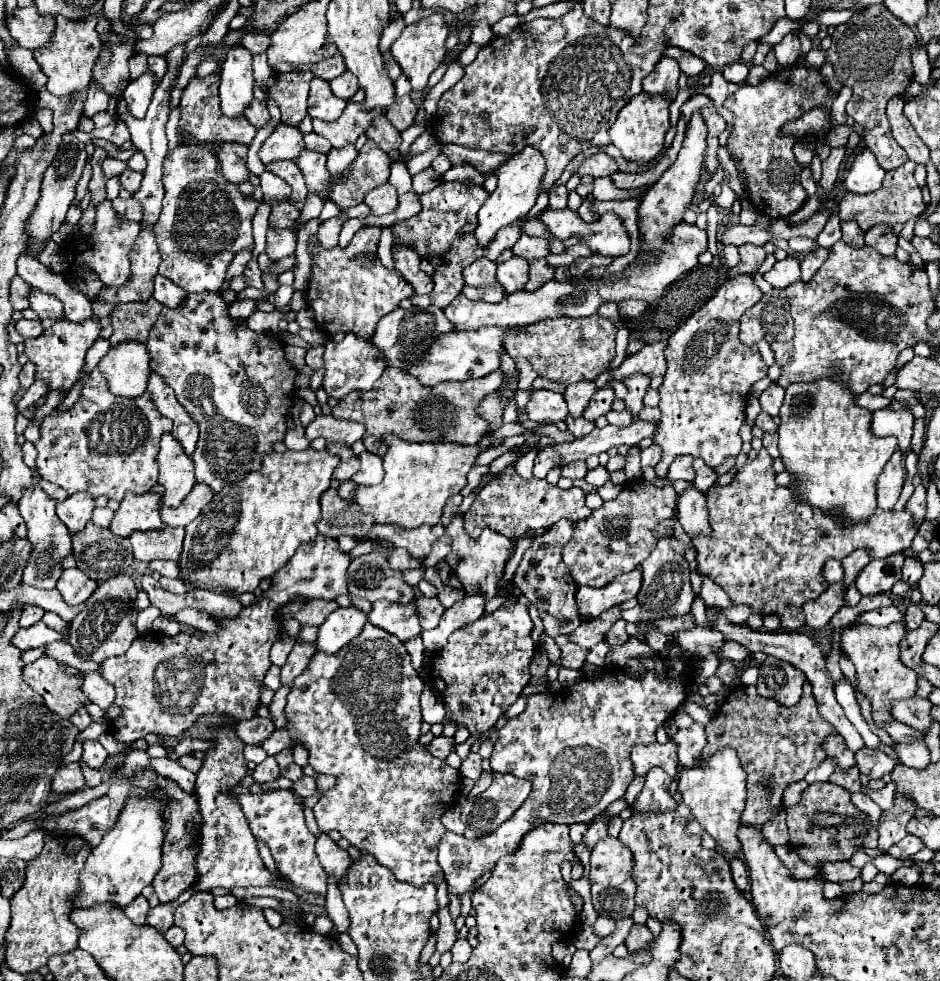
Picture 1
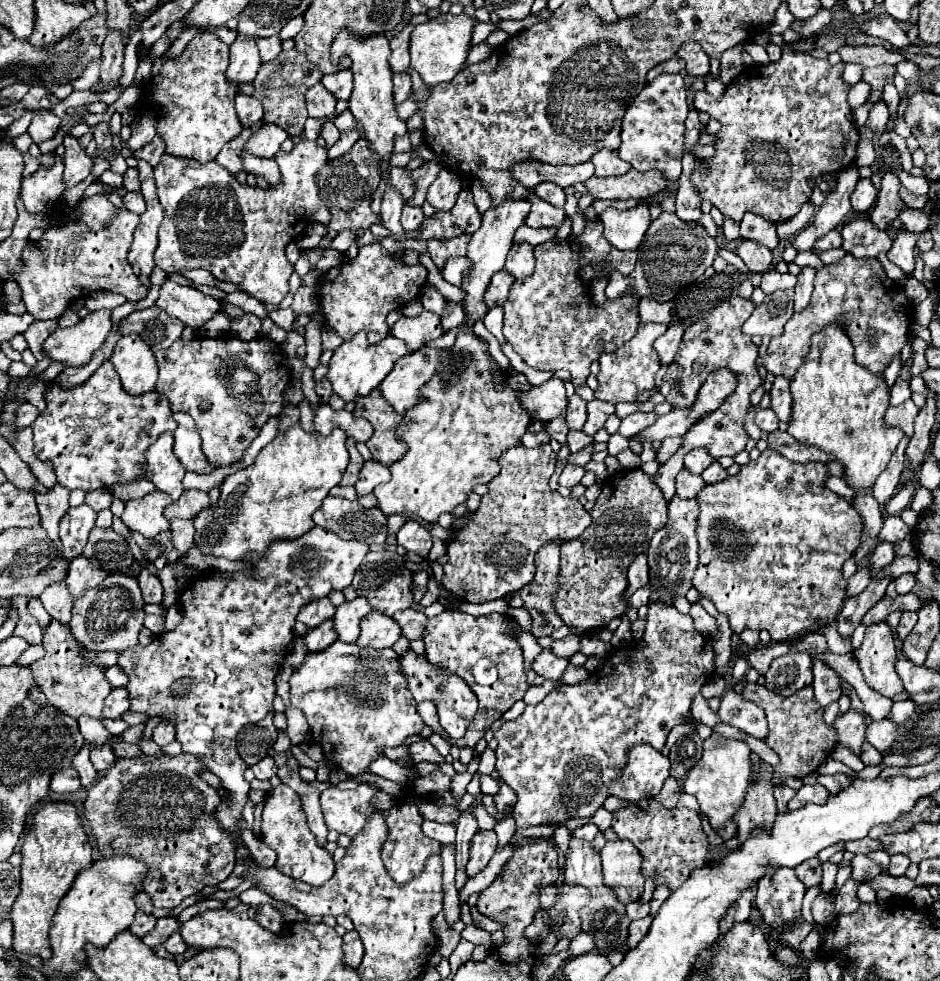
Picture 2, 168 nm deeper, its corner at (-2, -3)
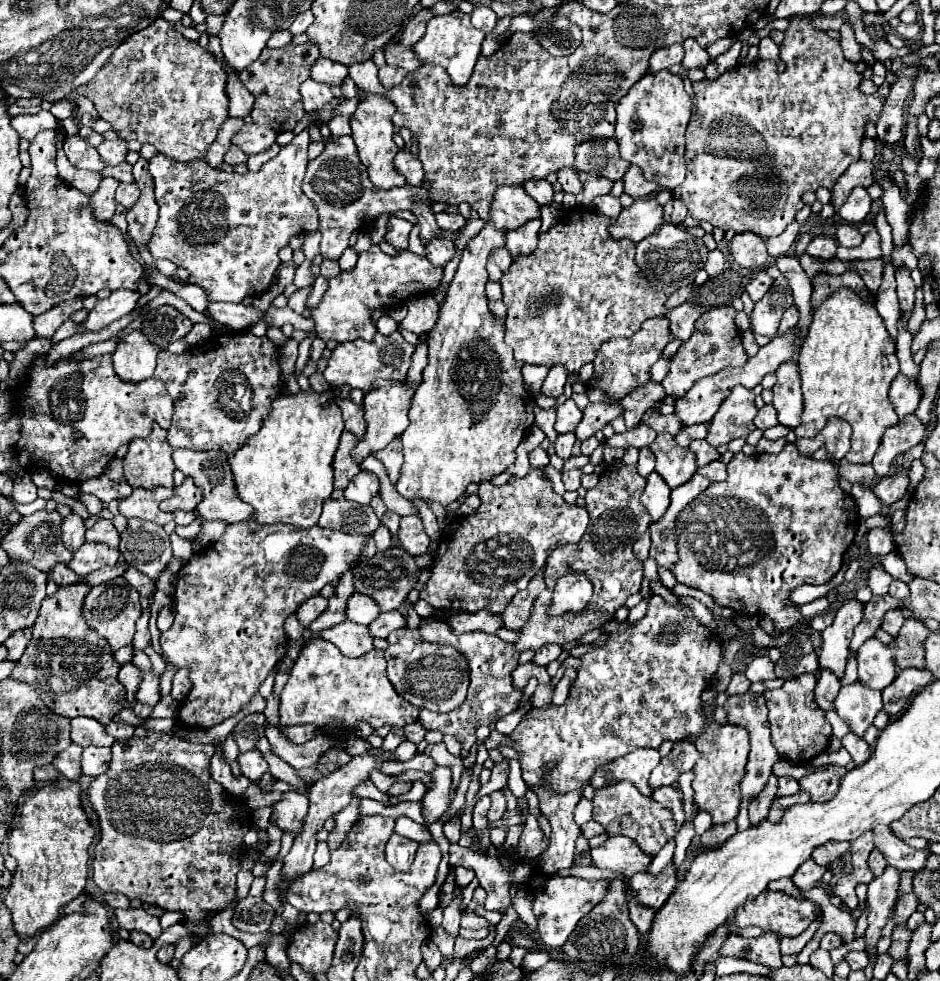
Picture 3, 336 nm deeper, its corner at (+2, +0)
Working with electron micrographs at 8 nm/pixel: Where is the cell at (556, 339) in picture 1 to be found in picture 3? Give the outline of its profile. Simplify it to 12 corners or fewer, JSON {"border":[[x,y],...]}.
{"border":[[570,208],[502,274],[506,344],[576,374],[666,314],[616,240]]}

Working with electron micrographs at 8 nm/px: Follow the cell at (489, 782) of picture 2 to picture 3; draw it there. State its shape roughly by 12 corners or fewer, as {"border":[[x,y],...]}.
{"border":[[492,792],[488,822],[502,820],[506,798],[502,792]]}

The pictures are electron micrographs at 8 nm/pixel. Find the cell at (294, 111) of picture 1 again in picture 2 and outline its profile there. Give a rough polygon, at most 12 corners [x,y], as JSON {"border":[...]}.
{"border":[[300,51],[262,63],[264,121],[304,131],[306,91],[322,73]]}

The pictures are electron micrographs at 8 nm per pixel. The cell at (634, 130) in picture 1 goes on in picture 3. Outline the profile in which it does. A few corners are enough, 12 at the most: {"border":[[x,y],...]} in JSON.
{"border":[[668,70],[616,104],[620,156],[674,190],[692,100]]}

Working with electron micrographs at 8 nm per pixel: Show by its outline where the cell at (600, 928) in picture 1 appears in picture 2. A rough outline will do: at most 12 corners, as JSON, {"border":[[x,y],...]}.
{"border":[[581,931],[572,939],[569,952],[578,956],[590,952],[593,936]]}

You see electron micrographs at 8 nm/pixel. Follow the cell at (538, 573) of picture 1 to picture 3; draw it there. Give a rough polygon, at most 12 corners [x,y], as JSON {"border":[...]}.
{"border":[[542,572],[518,592],[502,614],[508,630],[520,630],[544,590]]}

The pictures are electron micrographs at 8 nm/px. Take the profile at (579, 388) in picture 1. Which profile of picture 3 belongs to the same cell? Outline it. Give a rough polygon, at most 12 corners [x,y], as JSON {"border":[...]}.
{"border":[[572,398],[556,406],[558,434],[574,432],[582,412]]}

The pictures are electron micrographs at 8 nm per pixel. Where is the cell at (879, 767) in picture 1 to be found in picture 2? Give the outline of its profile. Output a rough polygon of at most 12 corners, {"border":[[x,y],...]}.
{"border":[[870,743],[862,745],[860,759],[864,765],[882,765],[882,753]]}

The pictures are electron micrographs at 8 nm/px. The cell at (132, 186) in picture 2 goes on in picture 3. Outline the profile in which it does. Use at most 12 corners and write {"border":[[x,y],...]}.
{"border":[[128,162],[106,166],[104,176],[114,176],[118,182],[134,182]]}

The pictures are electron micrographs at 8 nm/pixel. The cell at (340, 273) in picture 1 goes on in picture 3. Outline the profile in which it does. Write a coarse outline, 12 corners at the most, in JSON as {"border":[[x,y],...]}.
{"border":[[378,246],[310,310],[326,342],[372,340],[372,312],[434,294],[442,268]]}

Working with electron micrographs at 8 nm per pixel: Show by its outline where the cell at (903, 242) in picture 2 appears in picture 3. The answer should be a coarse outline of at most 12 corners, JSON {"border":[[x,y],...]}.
{"border":[[896,270],[900,310],[914,308],[914,282],[910,270]]}

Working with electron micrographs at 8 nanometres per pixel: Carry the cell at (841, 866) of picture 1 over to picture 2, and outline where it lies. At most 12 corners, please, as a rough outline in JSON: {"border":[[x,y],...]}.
{"border":[[866,855],[852,859],[852,877],[862,883],[880,875],[876,865]]}

